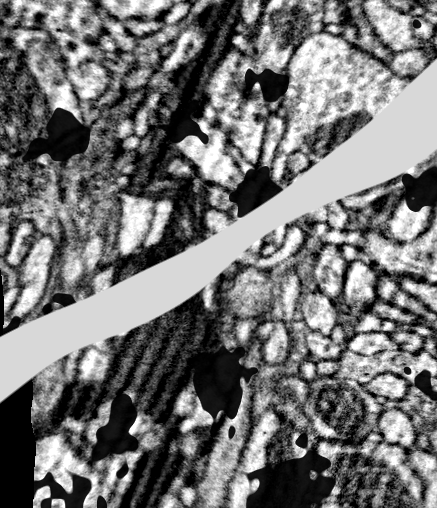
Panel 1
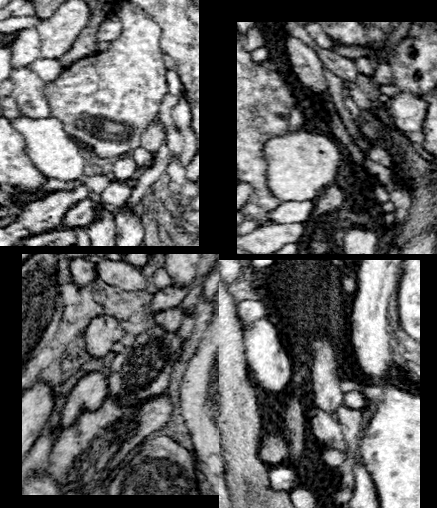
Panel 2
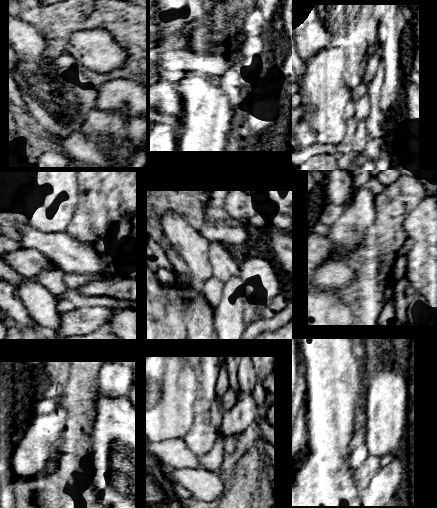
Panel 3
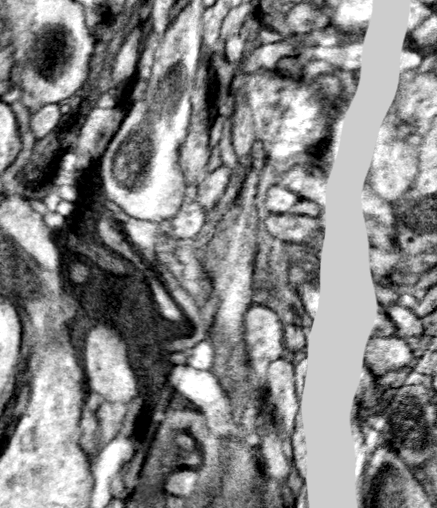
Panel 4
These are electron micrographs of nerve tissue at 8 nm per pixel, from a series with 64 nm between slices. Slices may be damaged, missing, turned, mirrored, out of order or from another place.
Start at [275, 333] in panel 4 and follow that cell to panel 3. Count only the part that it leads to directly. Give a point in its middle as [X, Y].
[115, 379]

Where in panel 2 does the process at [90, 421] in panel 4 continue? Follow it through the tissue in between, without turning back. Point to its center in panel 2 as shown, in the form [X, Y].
[354, 399]

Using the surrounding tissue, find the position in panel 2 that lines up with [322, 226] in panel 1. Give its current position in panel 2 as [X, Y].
[140, 176]

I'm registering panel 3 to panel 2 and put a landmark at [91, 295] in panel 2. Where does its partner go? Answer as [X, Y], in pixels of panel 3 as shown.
[96, 5]

